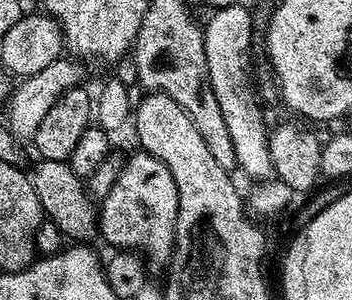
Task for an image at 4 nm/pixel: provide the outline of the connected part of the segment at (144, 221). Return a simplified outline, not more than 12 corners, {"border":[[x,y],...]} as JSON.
{"border":[[148,152],[127,156],[98,205],[112,249],[166,265],[177,182]]}

